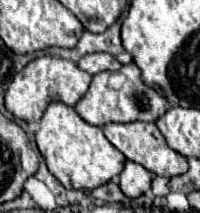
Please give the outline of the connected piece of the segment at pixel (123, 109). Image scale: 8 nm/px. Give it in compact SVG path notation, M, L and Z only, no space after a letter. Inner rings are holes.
M127 64L118 71L103 71L95 74L87 94L75 104L75 110L85 122L95 126L105 126L109 122L135 122L135 120L155 122L159 116L163 116L169 110L169 104L159 90L149 88L141 82L141 70L135 64ZM112 72L121 72L127 78L119 90L109 90L108 81Z

